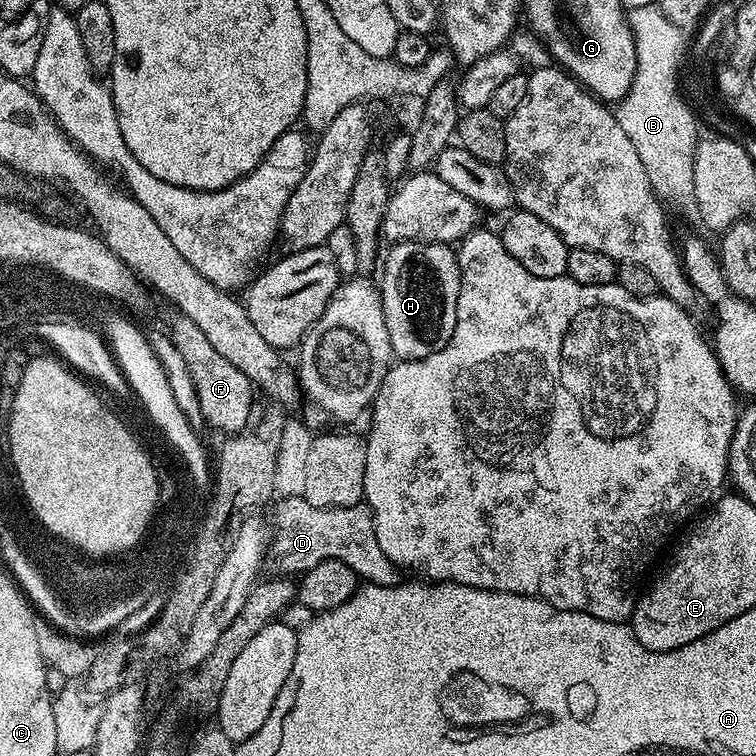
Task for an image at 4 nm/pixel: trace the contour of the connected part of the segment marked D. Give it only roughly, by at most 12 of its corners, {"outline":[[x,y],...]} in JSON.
{"outline":[[276,508],[267,567],[288,578],[323,560],[390,586],[401,569],[382,554],[372,512]]}

